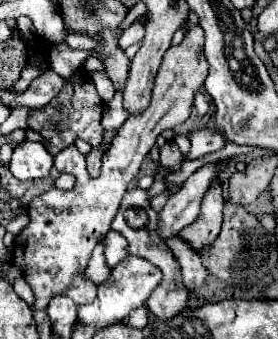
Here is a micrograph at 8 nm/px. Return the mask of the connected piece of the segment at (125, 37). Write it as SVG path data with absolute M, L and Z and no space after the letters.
M137 17L125 31L123 31L123 35L121 35L121 45L123 47L129 47L135 39L141 39L143 35L145 35L145 29L143 29L145 25L143 25L143 21L141 21L141 17Z

